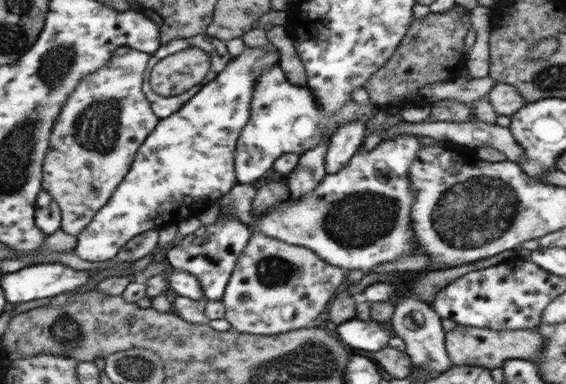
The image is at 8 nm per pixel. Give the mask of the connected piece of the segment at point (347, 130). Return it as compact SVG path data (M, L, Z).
M347 120L337 128L337 131L331 135L324 158L326 175L336 174L346 166L350 158L362 148L370 130L370 125L364 120Z

